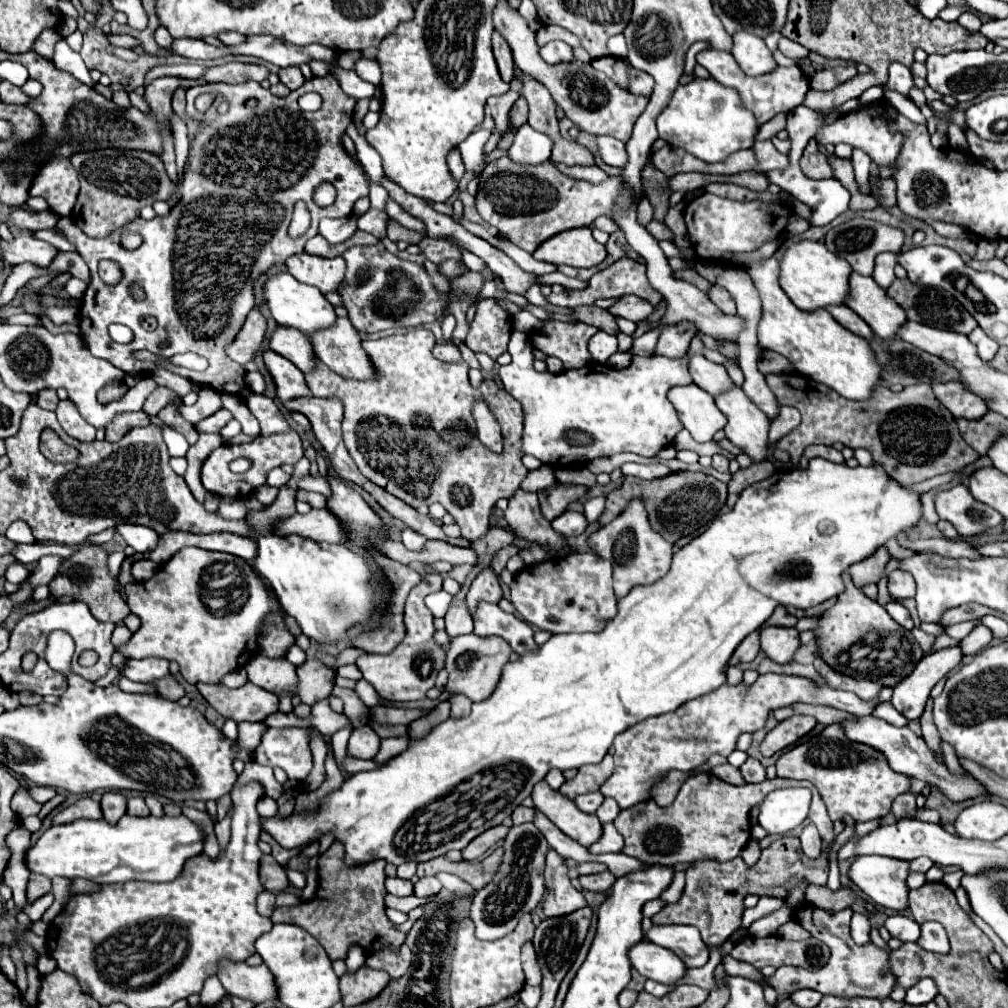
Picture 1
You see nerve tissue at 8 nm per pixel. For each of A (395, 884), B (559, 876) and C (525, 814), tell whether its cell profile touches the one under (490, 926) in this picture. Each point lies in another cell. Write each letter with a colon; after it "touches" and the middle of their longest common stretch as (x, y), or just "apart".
A: apart
B: touches (544, 877)
C: touches (523, 823)

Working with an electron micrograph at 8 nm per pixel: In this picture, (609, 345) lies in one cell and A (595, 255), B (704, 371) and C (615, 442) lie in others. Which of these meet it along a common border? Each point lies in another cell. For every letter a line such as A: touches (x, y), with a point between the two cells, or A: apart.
A: apart
B: apart
C: touches (599, 362)

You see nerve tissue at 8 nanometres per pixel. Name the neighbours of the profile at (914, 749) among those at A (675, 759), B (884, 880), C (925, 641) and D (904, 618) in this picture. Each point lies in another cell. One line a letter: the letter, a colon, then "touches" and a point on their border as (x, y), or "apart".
A: touches (860, 714)
B: apart
C: apart
D: apart

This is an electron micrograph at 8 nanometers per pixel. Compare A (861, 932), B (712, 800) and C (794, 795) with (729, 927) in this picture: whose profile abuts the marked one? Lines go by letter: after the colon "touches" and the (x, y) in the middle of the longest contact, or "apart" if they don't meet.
A: apart
B: touches (715, 859)
C: touches (780, 835)

